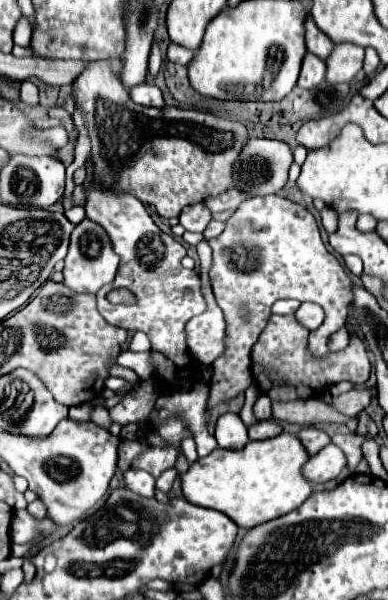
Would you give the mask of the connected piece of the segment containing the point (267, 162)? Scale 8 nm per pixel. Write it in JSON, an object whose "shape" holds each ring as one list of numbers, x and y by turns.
{"shape":[[249,138,245,148,241,150,241,156,237,158,237,164,233,164,235,188,249,196,277,194,287,182,287,172,289,172,291,164,293,164,293,154,291,154,289,144,285,144,281,140]]}

